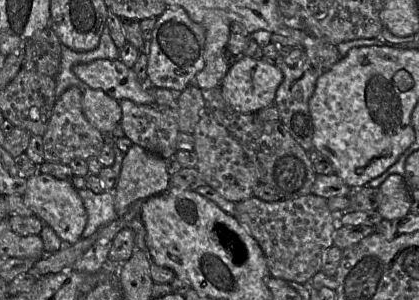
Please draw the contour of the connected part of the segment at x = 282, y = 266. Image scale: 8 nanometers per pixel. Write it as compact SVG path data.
M308 194L293 199L266 202L253 196L236 203L234 216L257 240L267 262L270 275L300 284L309 282L322 270L324 258L333 243L337 228L335 214L327 206L326 198Z

